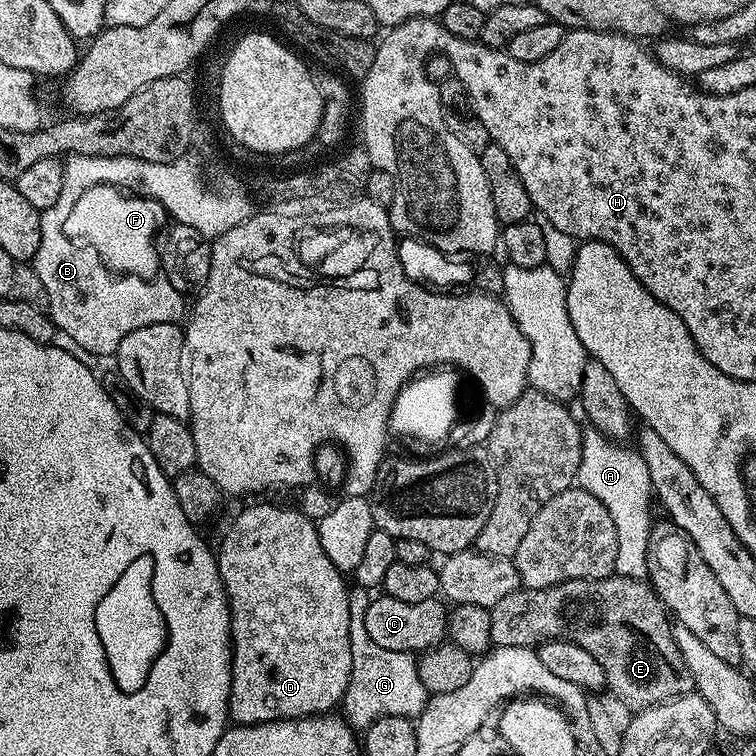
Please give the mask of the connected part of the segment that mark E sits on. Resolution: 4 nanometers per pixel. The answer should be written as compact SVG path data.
M615 574L601 580L567 580L549 588L525 588L506 594L502 602L490 609L490 634L497 648L539 646L548 640L569 640L582 650L590 650L606 674L607 691L613 692L631 710L649 708L685 695L690 688L684 656L672 637L673 623L669 613L652 591L651 583Z

